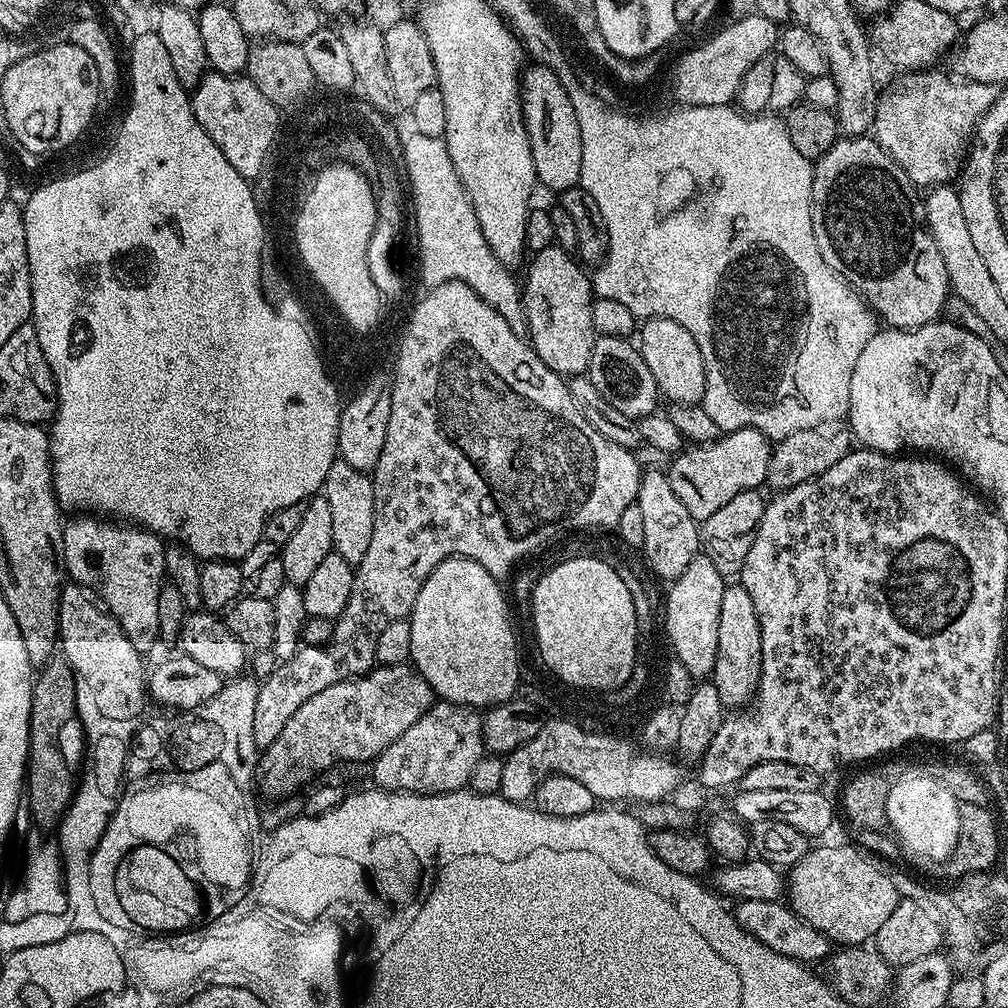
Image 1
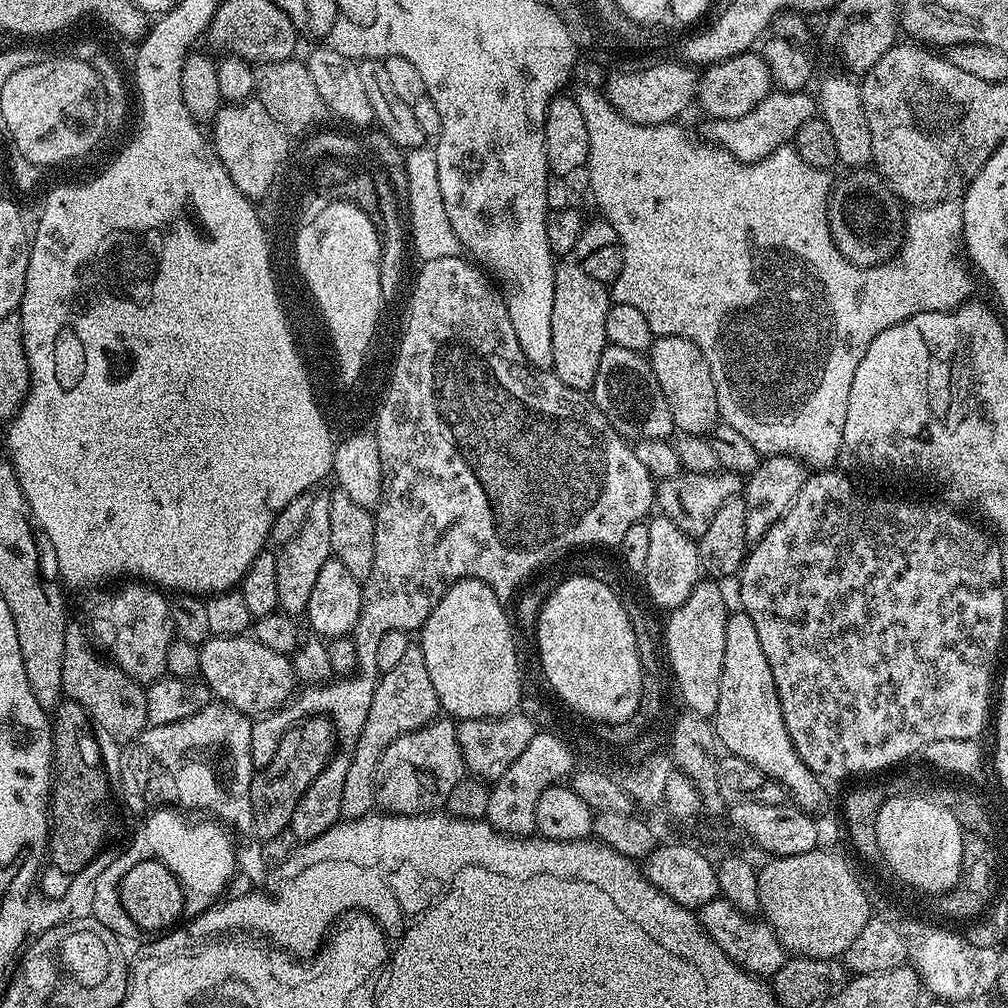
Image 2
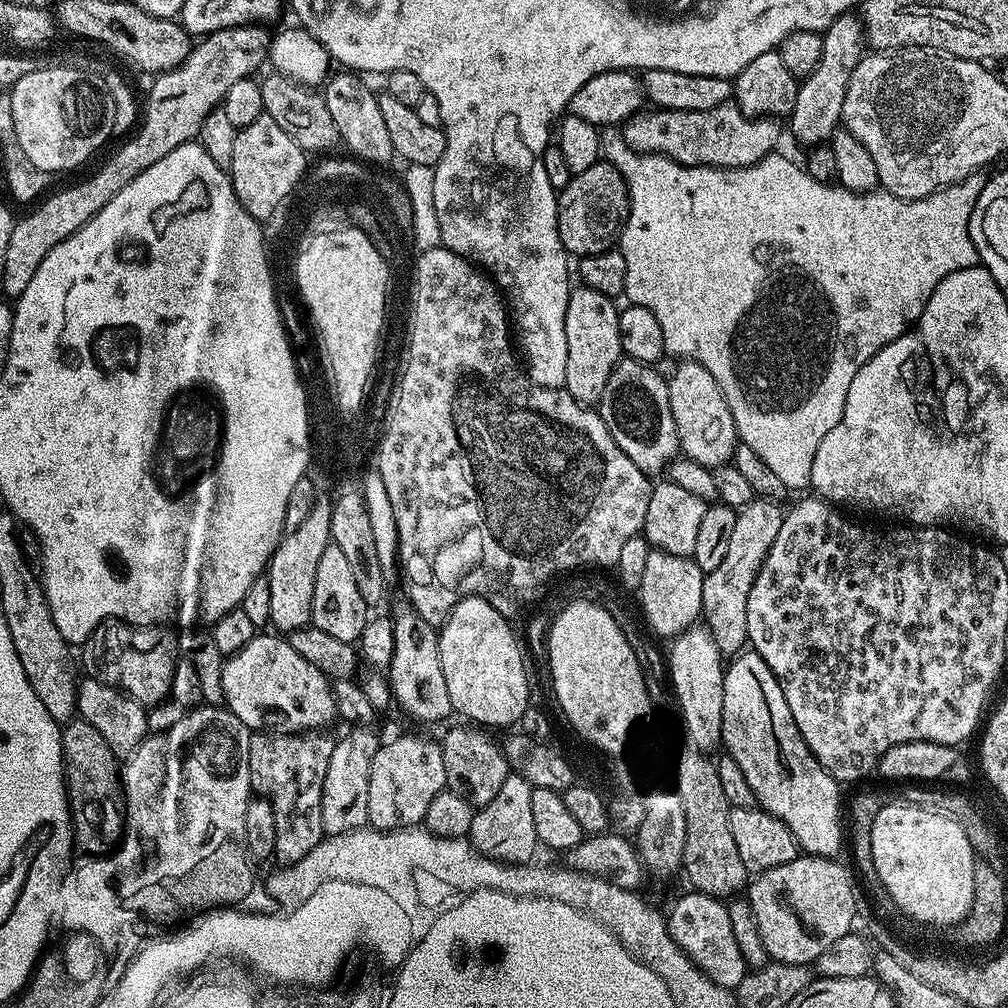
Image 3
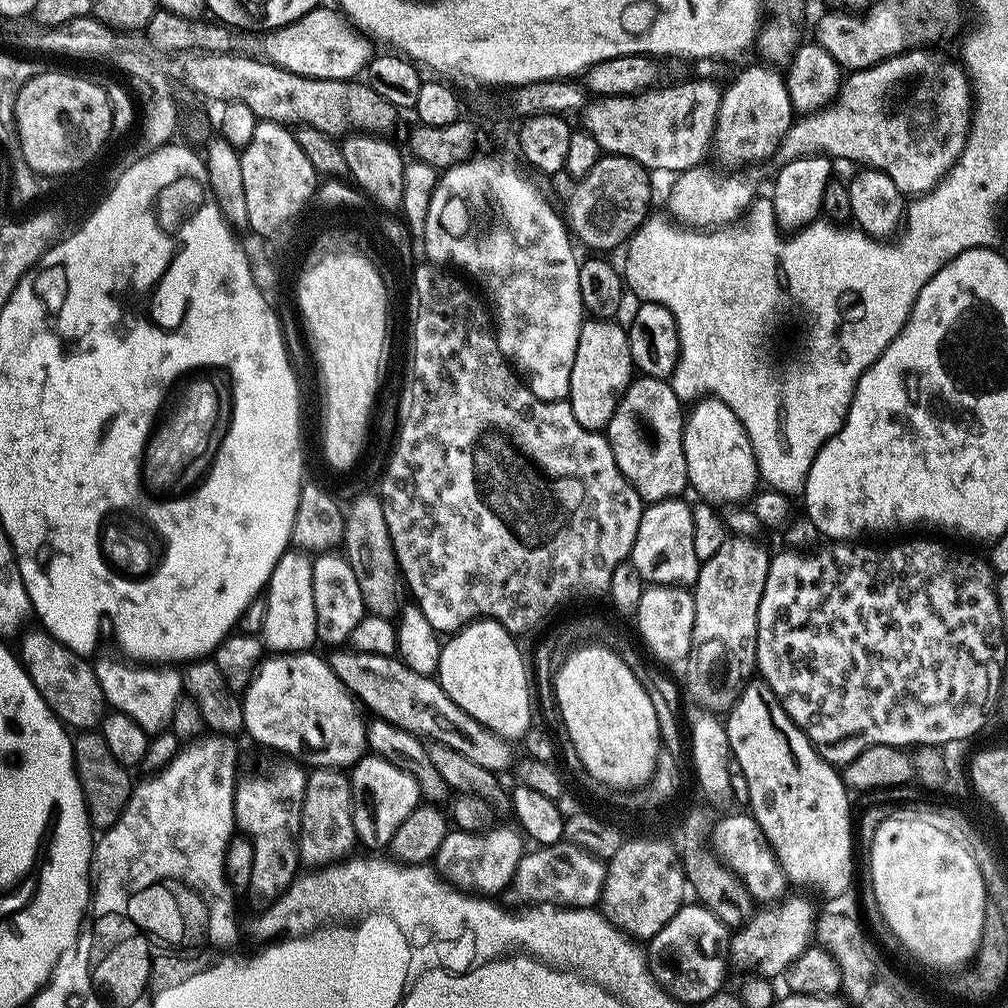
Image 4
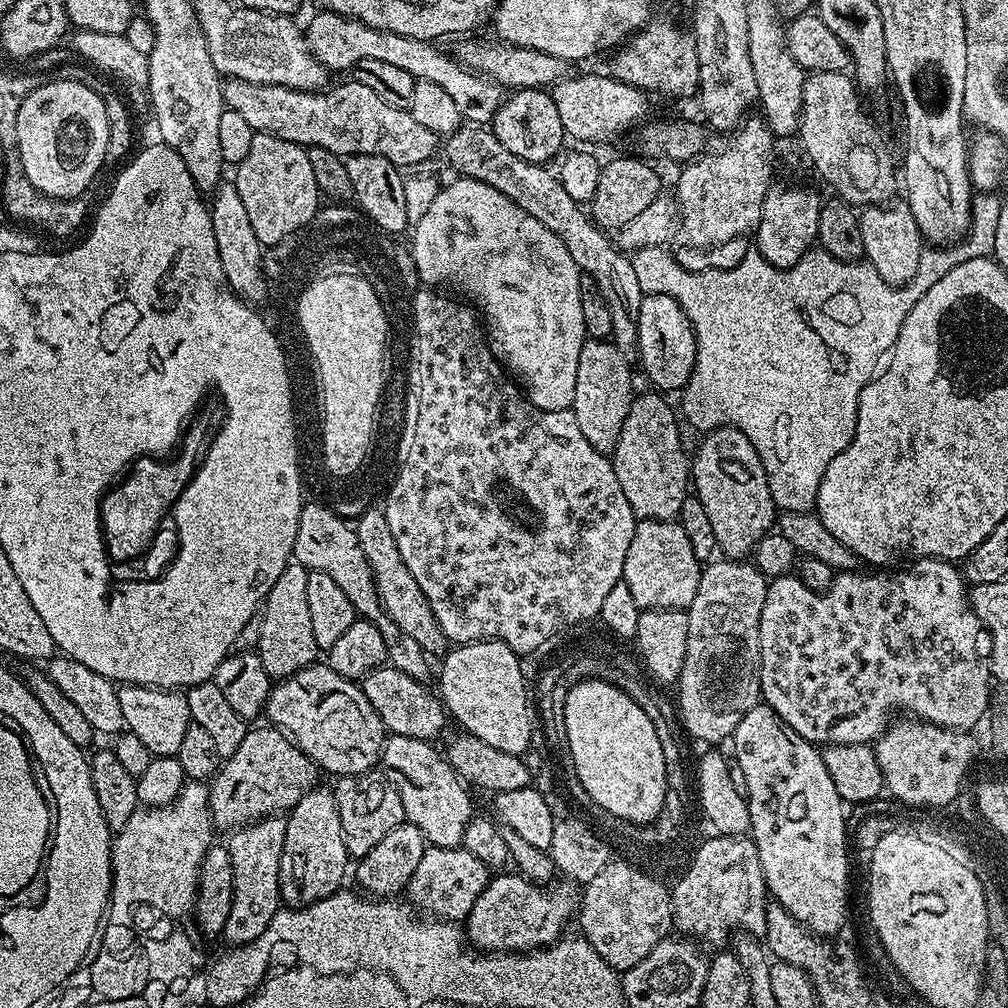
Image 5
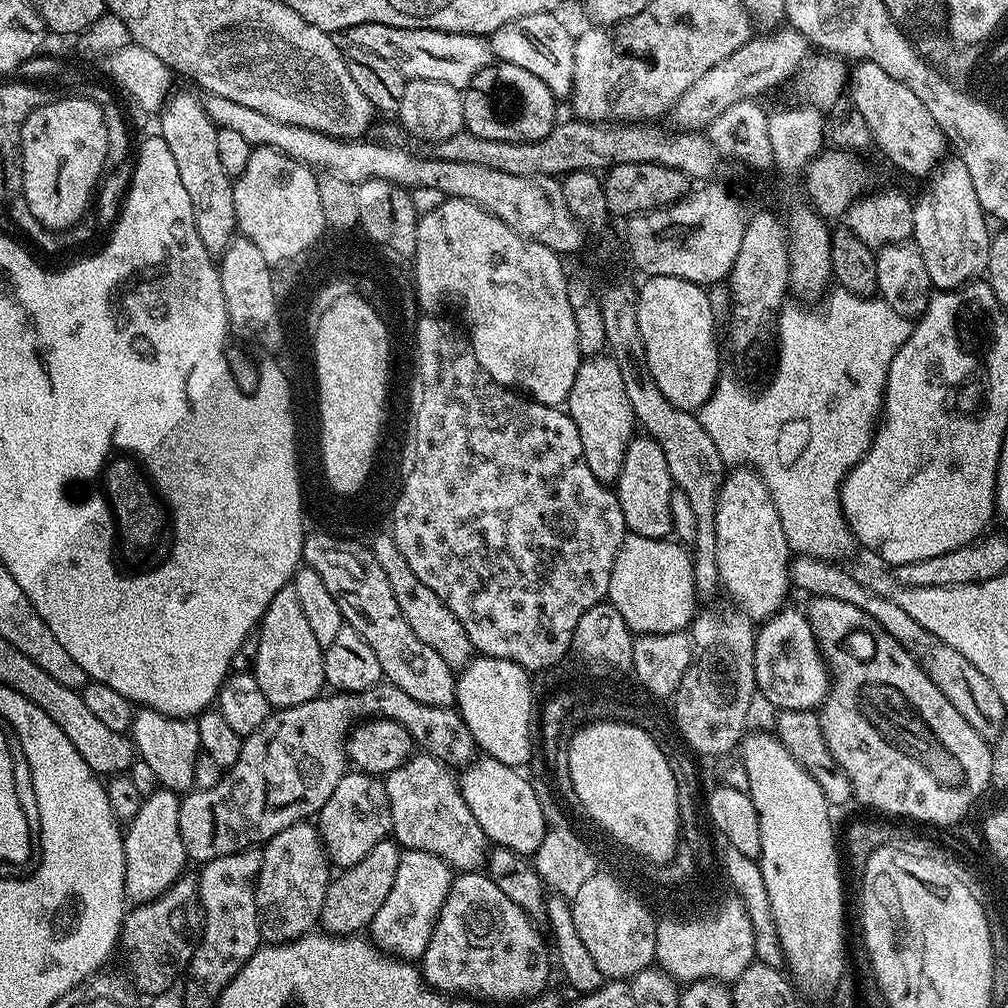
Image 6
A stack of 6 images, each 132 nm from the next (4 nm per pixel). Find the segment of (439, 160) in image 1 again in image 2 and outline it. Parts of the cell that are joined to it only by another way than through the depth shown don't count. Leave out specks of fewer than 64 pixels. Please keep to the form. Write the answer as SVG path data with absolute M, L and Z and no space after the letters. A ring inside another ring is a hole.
M435 147L410 148L404 152L407 185L409 186L410 244L416 247L421 261L447 256L459 256L462 249L460 240L446 218L446 202L442 202L442 190L438 186L438 158Z

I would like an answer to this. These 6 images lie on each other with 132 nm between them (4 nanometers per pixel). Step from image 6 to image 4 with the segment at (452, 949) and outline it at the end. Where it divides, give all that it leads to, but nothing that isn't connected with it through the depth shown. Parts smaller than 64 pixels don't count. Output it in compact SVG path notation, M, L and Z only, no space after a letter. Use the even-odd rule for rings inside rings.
M545 844L525 851L516 871L514 889L524 902L533 905L559 904L569 908L590 908L601 903L604 883L608 878L605 861L592 856L576 844Z

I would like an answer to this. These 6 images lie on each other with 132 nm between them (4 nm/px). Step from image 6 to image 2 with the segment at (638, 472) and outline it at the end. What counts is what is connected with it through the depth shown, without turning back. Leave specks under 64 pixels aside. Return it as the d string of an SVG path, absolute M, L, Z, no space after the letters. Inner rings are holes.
M613 344L604 348L602 358L598 361L598 378L594 378L590 399L625 438L633 441L646 438L667 440L673 435L674 425L670 406L666 406L666 394L662 394L662 386L658 386L658 378L654 378L649 357L643 352L625 350L623 346Z

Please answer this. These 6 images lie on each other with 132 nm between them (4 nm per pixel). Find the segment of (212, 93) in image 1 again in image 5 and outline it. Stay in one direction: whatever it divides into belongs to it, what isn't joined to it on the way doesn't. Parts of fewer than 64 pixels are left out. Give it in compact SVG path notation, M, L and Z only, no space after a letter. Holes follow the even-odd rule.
M258 132L254 142L250 142L250 154L235 165L234 172L236 189L246 205L250 226L254 226L261 246L282 243L288 236L305 229L321 207L320 187L314 182L310 158L307 151L294 142Z

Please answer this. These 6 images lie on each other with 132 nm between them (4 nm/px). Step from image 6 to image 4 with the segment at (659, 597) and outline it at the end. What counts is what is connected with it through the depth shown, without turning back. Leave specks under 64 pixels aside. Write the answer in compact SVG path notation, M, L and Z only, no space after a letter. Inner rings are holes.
M684 498L659 500L648 504L638 522L638 534L634 538L630 563L642 574L642 578L649 585L695 585L702 562L698 554L694 554L692 504L684 501Z

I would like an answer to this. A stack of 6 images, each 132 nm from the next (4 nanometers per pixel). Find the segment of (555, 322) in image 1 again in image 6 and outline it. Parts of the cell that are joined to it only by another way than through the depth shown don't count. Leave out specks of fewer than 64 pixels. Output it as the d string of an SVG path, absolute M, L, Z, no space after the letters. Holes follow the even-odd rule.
M601 354L581 359L574 386L566 401L566 411L578 426L578 438L582 438L586 466L590 466L594 478L598 478L603 484L615 485L622 470L626 446L631 442L638 425L630 406L630 398L626 398L622 370L611 355Z

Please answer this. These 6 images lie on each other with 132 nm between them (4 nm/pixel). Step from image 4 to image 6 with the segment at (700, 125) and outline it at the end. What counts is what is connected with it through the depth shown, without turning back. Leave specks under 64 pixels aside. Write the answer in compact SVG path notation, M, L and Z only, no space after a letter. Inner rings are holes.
M556 12L542 14L525 14L523 18L514 18L514 22L506 22L498 26L487 37L489 46L497 61L522 66L522 70L530 70L530 74L542 78L546 86L550 86L552 95L557 98L568 98L574 86L574 32L571 32Z

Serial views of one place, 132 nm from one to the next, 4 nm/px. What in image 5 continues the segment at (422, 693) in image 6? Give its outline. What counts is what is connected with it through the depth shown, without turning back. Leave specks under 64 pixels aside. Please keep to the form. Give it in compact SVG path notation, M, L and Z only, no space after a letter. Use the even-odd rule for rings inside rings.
M313 502L308 511L300 510L300 525L296 531L294 546L292 547L295 563L313 572L330 574L330 578L334 578L334 582L338 582L338 586L346 593L346 598L350 598L350 606L354 606L357 617L366 619L374 626L378 626L378 630L388 647L388 660L391 667L402 670L402 674L410 674L410 678L415 680L427 681L428 675L431 672L433 675L434 672L434 668L428 665L430 657L427 652L422 650L422 646L418 646L418 642L414 642L414 638L410 638L410 634L402 634L402 630L384 613L384 607L380 605L380 595L376 589L376 579L370 570L370 562L366 558L366 554L362 552L355 527L347 519L334 512L331 507L325 506L326 508L323 508L320 504L323 503Z

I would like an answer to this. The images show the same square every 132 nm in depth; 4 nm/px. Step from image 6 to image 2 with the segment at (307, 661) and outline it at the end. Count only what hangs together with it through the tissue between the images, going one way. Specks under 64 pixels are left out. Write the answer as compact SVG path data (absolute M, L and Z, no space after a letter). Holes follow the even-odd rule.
M317 491L310 502L310 514L306 514L306 522L302 522L302 530L290 538L278 552L278 602L279 611L289 614L307 613L310 593L314 590L314 582L318 579L318 570L333 559L330 546L330 502L332 492Z

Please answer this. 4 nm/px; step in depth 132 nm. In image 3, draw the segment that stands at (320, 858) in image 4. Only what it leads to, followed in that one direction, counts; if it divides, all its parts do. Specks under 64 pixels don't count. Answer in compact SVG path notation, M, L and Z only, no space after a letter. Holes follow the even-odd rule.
M368 726L353 727L353 732L345 734L332 748L330 766L326 768L326 782L322 794L322 826L328 836L352 832L368 824L370 814L370 766L374 754L380 749L381 737L372 733Z

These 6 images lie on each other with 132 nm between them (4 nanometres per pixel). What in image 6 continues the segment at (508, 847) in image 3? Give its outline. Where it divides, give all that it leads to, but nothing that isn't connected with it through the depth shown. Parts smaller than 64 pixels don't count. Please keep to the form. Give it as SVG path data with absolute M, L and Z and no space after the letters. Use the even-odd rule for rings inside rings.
M413 848L401 851L394 886L390 886L390 895L386 902L382 902L378 914L374 914L370 925L371 943L383 953L399 960L419 961L430 942L442 906L450 894L453 879L453 869L442 862L442 858Z

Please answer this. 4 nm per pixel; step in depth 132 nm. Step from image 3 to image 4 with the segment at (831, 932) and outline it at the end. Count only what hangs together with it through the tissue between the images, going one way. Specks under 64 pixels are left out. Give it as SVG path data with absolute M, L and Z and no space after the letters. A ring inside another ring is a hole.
M788 894L779 902L769 903L753 911L747 923L731 937L730 960L733 965L748 968L753 973L769 978L783 977L792 963L813 943L818 928L818 912L804 896Z

